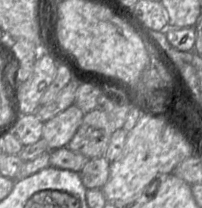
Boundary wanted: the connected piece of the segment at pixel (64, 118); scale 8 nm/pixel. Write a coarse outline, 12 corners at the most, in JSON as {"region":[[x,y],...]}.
{"region":[[72,104],[44,122],[48,149],[66,147],[84,113]]}

